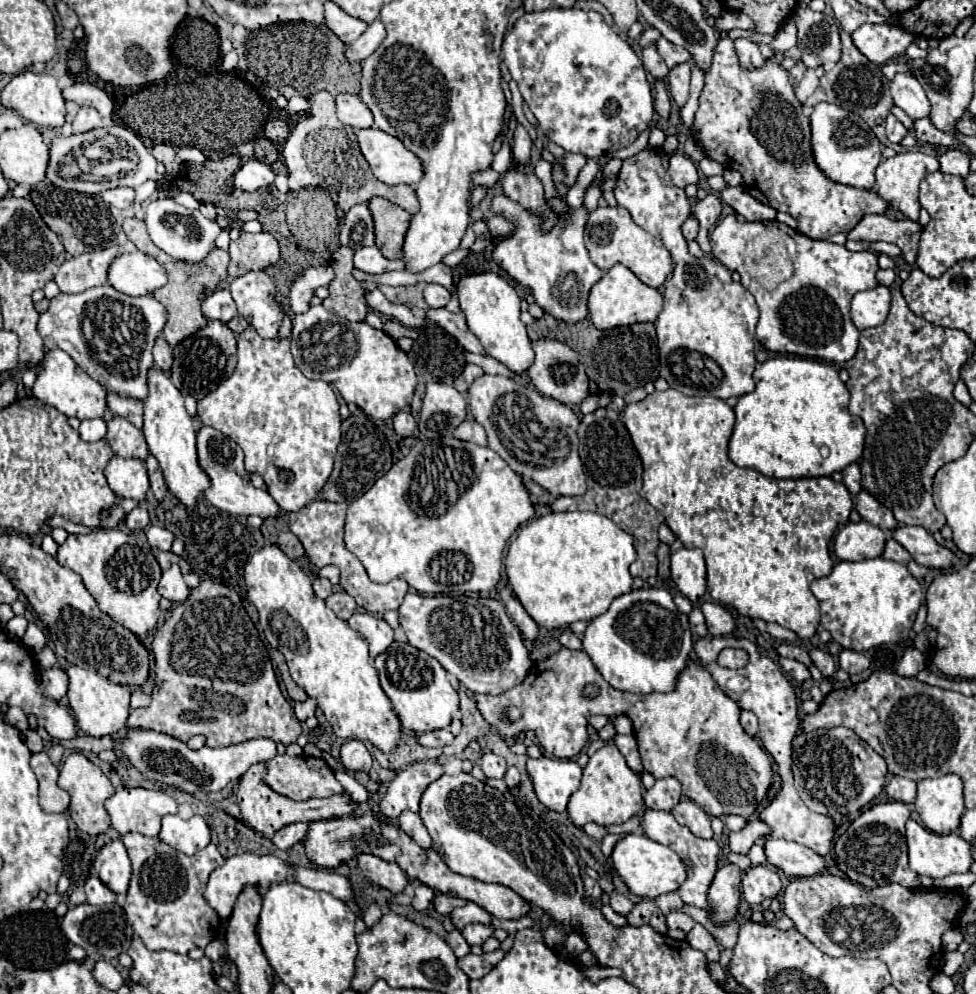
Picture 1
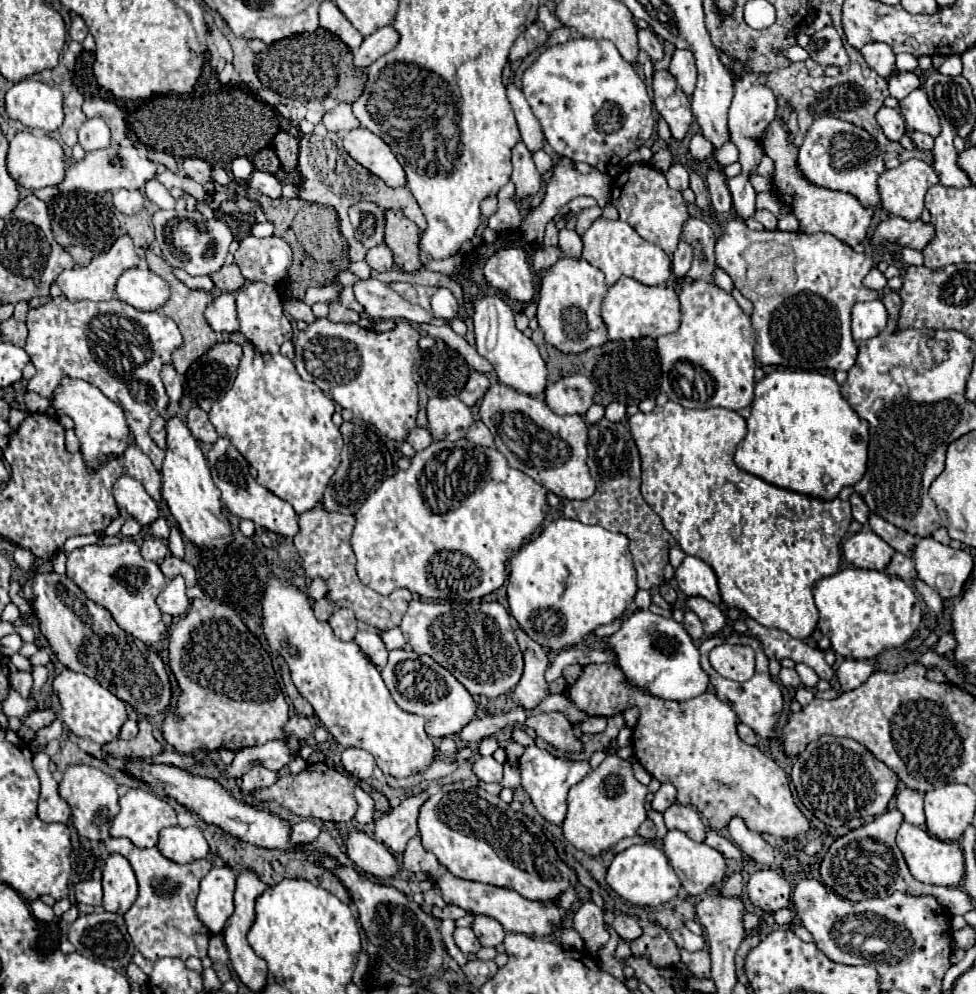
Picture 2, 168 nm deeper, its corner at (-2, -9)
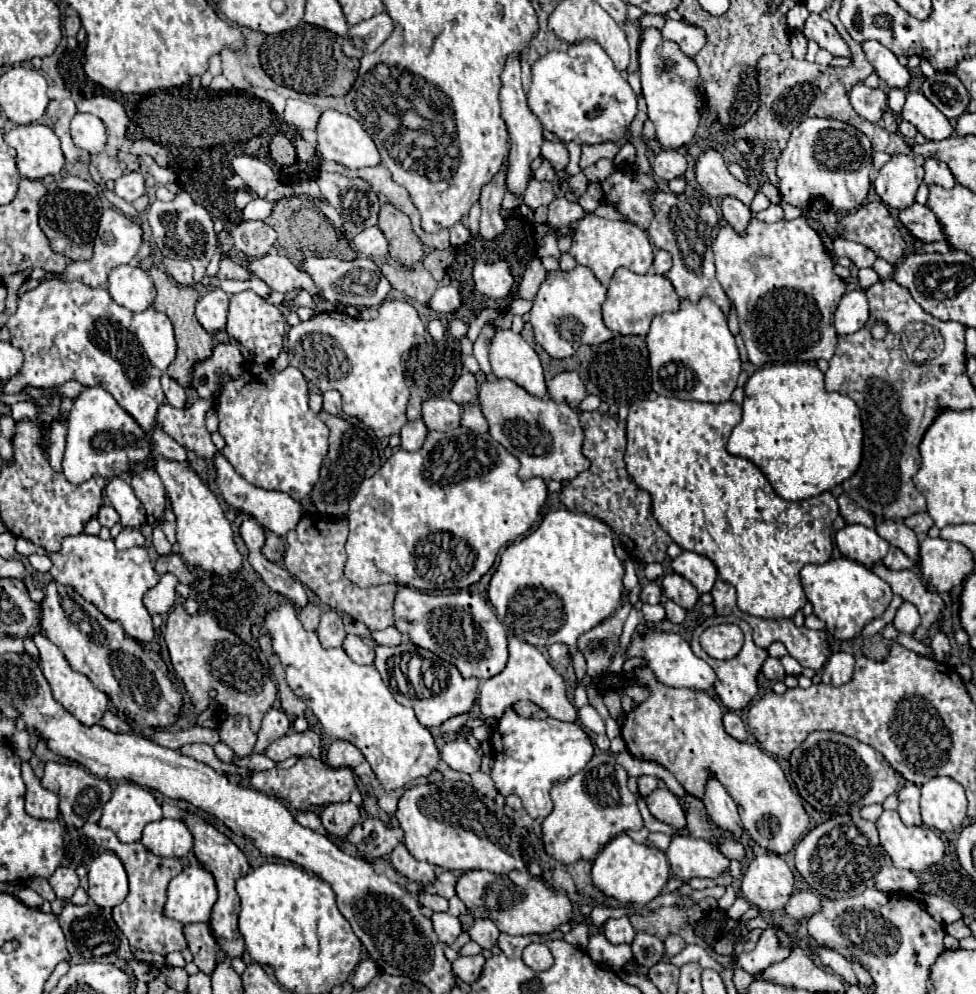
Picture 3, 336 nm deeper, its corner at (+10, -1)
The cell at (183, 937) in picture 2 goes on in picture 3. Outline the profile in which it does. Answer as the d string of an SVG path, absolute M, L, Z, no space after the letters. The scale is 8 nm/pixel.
M84 824L82 832L92 838L100 848L112 850L124 864L128 880L130 880L130 892L122 904L118 904L112 910L114 922L124 932L132 948L144 950L144 952L158 952L158 954L170 954L174 950L186 950L188 942L184 938L184 924L164 916L166 906L166 890L168 882L180 874L180 870L186 868L186 862L180 858L162 858L154 856L150 850L144 848L142 842L124 844L116 838L116 834L108 828L100 828L98 824Z

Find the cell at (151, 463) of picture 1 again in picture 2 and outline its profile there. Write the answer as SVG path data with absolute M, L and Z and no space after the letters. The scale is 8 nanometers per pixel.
M62 294L38 308L30 308L26 326L28 340L24 350L36 366L36 376L28 382L26 390L50 400L62 378L86 380L124 408L136 446L160 470L164 450L156 446L148 430L150 422L168 408L168 394L160 370L172 362L172 352L182 346L182 334L176 322L162 310L140 312L118 298L108 302L70 302Z

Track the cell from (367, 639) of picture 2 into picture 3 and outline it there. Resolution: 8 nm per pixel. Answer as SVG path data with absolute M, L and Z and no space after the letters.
M348 634L344 640L344 650L346 654L358 662L358 664L372 664L374 662L374 650L356 634Z

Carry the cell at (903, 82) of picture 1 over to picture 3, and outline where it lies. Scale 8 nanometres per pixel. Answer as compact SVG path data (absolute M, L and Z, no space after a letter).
M906 92L906 102L900 114L930 140L944 140L952 134L952 124L930 100L926 100L922 92Z

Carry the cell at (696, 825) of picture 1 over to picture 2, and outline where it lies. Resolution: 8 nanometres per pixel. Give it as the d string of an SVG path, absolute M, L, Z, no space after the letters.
M672 804L664 812L664 822L666 822L668 830L680 830L696 842L702 842L704 836L706 836L706 826L704 826L702 818L698 816L698 812L692 806Z

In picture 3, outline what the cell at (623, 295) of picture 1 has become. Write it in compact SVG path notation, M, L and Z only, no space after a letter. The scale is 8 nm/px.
M618 268L608 284L608 296L602 306L602 316L606 328L610 328L616 334L646 336L650 330L650 322L656 314L676 312L678 306L680 306L680 296L676 294L674 286L666 276L660 276L656 272L640 276L630 272L628 268Z

